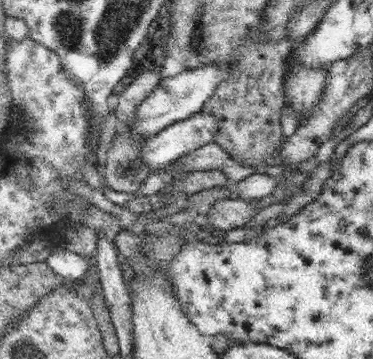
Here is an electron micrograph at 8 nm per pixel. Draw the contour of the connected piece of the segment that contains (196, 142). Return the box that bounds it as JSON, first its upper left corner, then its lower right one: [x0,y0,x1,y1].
[141,110,217,170]

